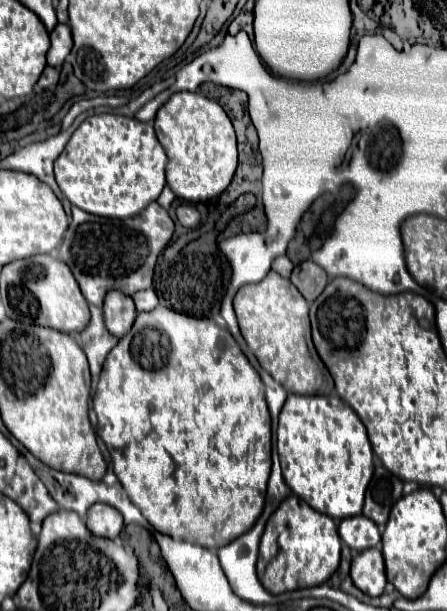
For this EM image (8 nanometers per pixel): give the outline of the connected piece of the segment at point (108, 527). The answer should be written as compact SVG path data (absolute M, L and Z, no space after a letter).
M94 504L88 508L86 526L100 538L116 538L122 530L122 514L108 504Z

